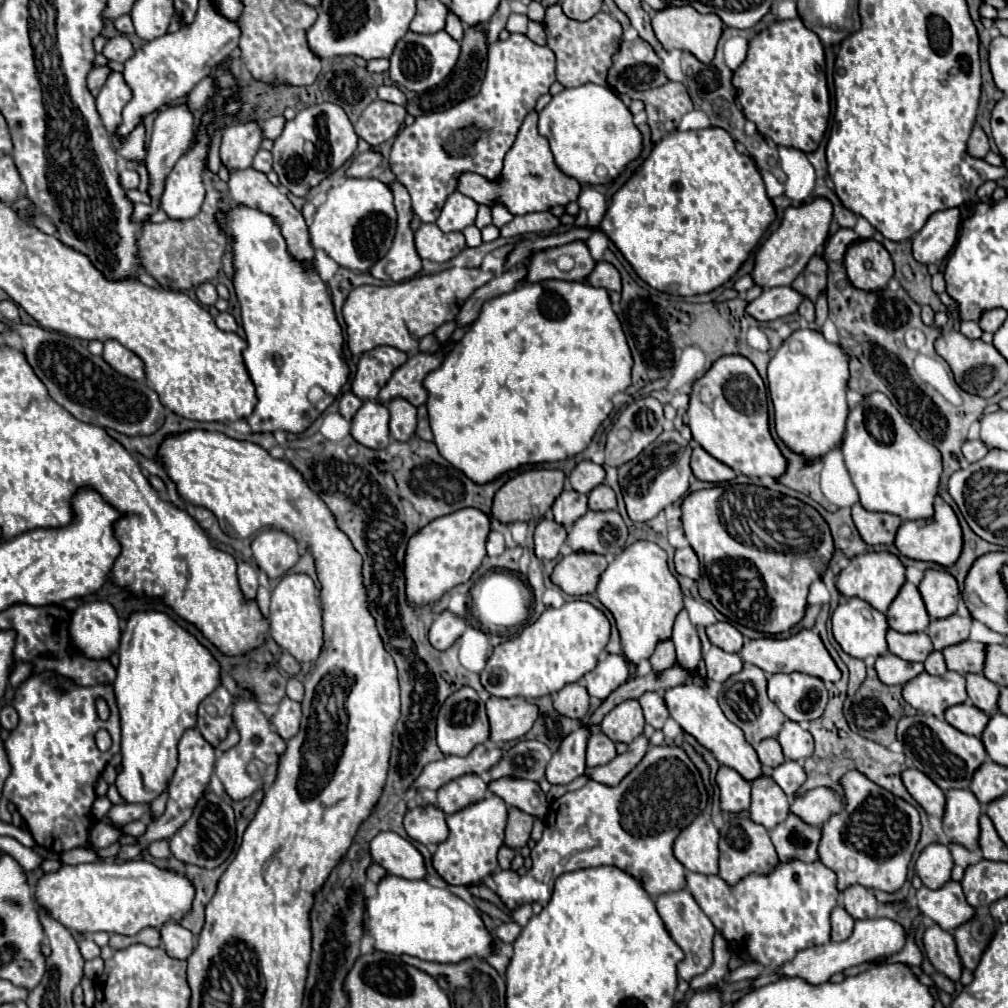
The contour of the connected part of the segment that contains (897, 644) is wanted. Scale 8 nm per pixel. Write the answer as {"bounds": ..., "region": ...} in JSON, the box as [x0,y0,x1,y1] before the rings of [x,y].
{"bounds":[888,630,932,662],"region":[[[888,630],[888,646],[890,652],[908,662],[924,662],[926,656],[932,652],[932,642],[924,632],[902,634],[896,630]]]}

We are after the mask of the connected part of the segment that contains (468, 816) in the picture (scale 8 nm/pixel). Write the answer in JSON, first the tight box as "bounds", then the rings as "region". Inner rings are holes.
{"bounds":[434,796,506,886],"region":[[[498,796],[482,798],[446,818],[450,836],[438,844],[434,852],[434,868],[438,874],[456,886],[470,886],[484,880],[484,876],[494,874],[498,870],[498,848],[504,844],[504,828],[506,828],[506,804]]]}

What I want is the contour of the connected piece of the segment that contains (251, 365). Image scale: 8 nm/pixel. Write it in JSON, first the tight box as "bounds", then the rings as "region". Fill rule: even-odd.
{"bounds":[218,204,350,432],"region":[[[232,204],[228,212],[218,212],[218,224],[230,240],[234,258],[232,282],[248,340],[244,362],[258,398],[248,424],[252,432],[304,432],[334,402],[350,374],[342,358],[342,328],[336,320],[328,286],[314,264],[298,262],[288,252],[274,216]],[[312,386],[320,386],[326,392],[316,404],[308,400]]]}

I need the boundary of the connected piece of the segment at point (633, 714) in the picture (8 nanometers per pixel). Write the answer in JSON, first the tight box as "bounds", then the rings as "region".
{"bounds":[602,700,644,744],"region":[[[638,700],[620,702],[602,720],[602,732],[614,742],[630,744],[644,730],[644,716]]]}

